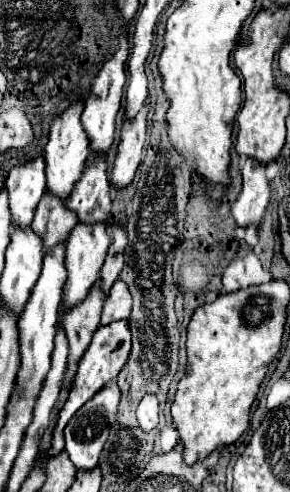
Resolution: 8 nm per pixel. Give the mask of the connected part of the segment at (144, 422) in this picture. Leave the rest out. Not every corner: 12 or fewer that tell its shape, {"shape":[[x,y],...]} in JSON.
{"shape":[[149,393],[137,407],[137,421],[143,431],[159,423],[157,395]]}

